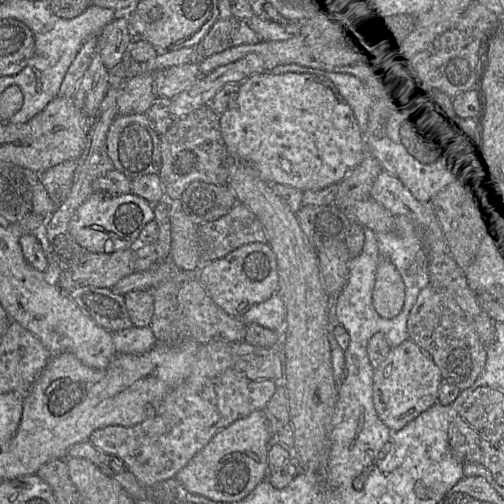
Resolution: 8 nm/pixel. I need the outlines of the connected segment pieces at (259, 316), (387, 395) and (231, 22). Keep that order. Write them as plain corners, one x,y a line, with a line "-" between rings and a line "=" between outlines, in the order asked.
275,293
268,300
254,305
243,316
247,323
258,324
276,332
282,332
286,322
286,309
281,297
=
412,340
393,347
373,375
373,404
379,419
391,431
401,430
437,402
441,382
437,365
=
234,16
228,19
219,18
196,45
197,62
232,46
257,43
261,40
260,35
250,26
249,20

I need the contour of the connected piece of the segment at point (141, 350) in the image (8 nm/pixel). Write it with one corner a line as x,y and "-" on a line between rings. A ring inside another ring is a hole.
151,326
135,327
112,332
116,353
141,355
147,353
158,343

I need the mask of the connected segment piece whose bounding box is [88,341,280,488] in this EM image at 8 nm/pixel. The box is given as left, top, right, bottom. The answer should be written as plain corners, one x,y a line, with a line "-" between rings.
235,343
200,344
187,379
165,396
151,417
130,427
111,425
96,429
88,441
104,453
120,458
146,488
174,478
218,431
253,411
263,410
278,388
280,382
251,380
233,368

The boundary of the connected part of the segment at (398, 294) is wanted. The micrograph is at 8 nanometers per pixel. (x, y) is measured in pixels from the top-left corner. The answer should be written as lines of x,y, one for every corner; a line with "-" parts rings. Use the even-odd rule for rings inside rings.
380,256
376,270
372,302
375,311
385,319
396,317
405,300
405,285
393,263

